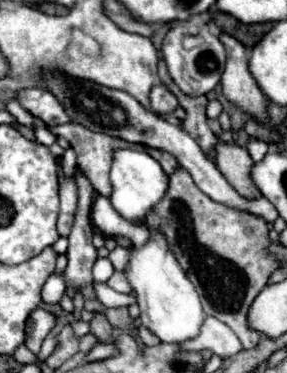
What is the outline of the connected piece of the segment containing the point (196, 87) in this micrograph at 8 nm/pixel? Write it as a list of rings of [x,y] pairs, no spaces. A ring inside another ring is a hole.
[[[179,23],[179,25],[173,25],[171,31],[167,33],[165,41],[163,41],[163,47],[161,47],[161,53],[167,61],[167,67],[169,67],[169,73],[173,77],[173,81],[179,85],[179,89],[187,95],[205,95],[209,93],[221,79],[223,75],[223,69],[225,69],[225,49],[223,44],[207,27],[203,27],[201,31],[201,39],[203,43],[193,47],[193,49],[185,49],[183,47],[183,39],[189,35],[189,31]]]

